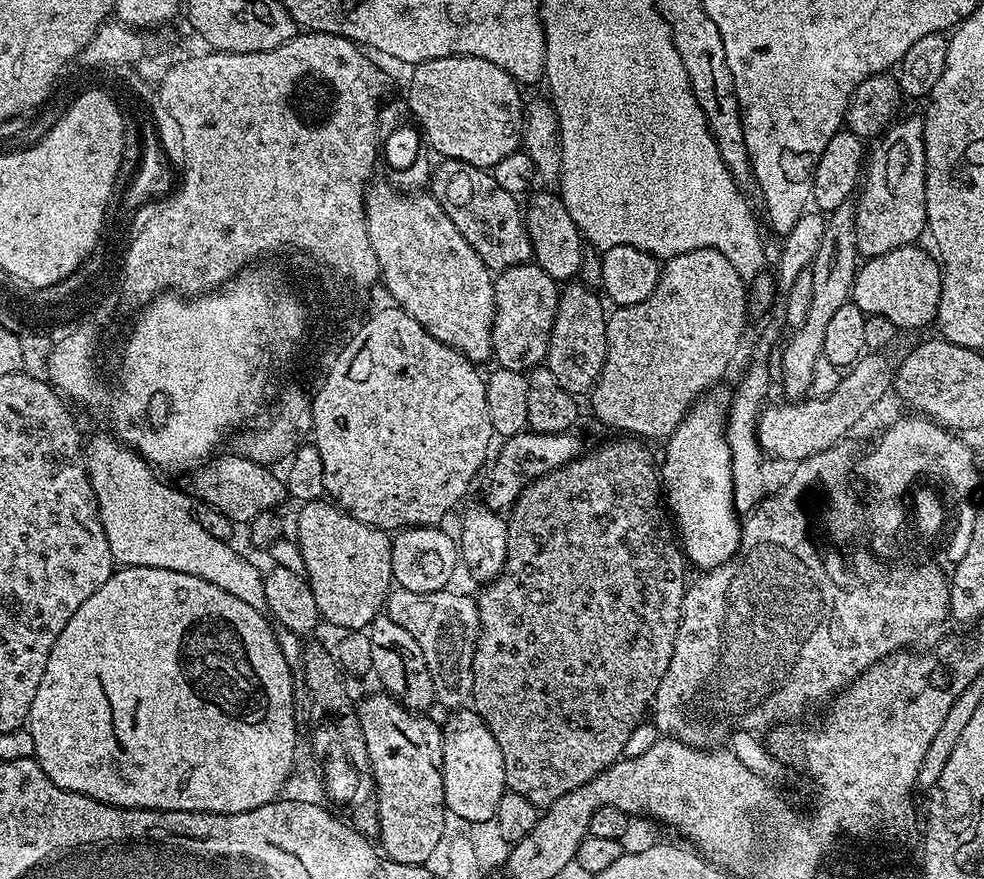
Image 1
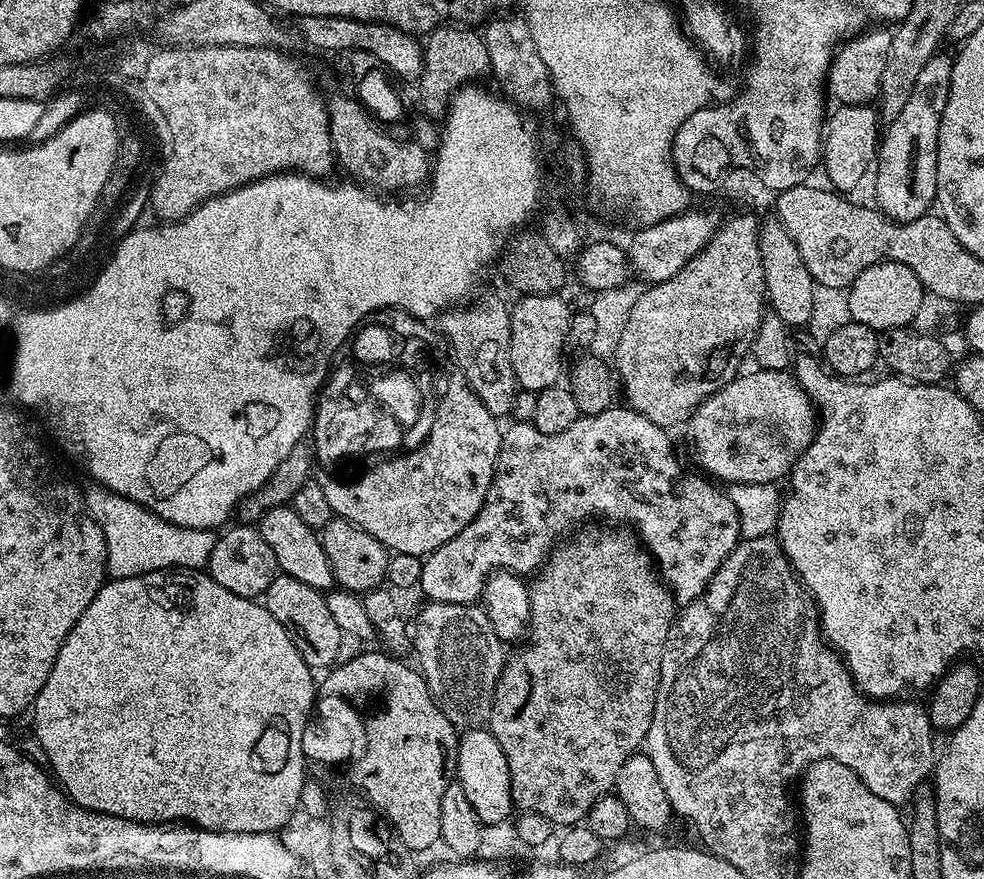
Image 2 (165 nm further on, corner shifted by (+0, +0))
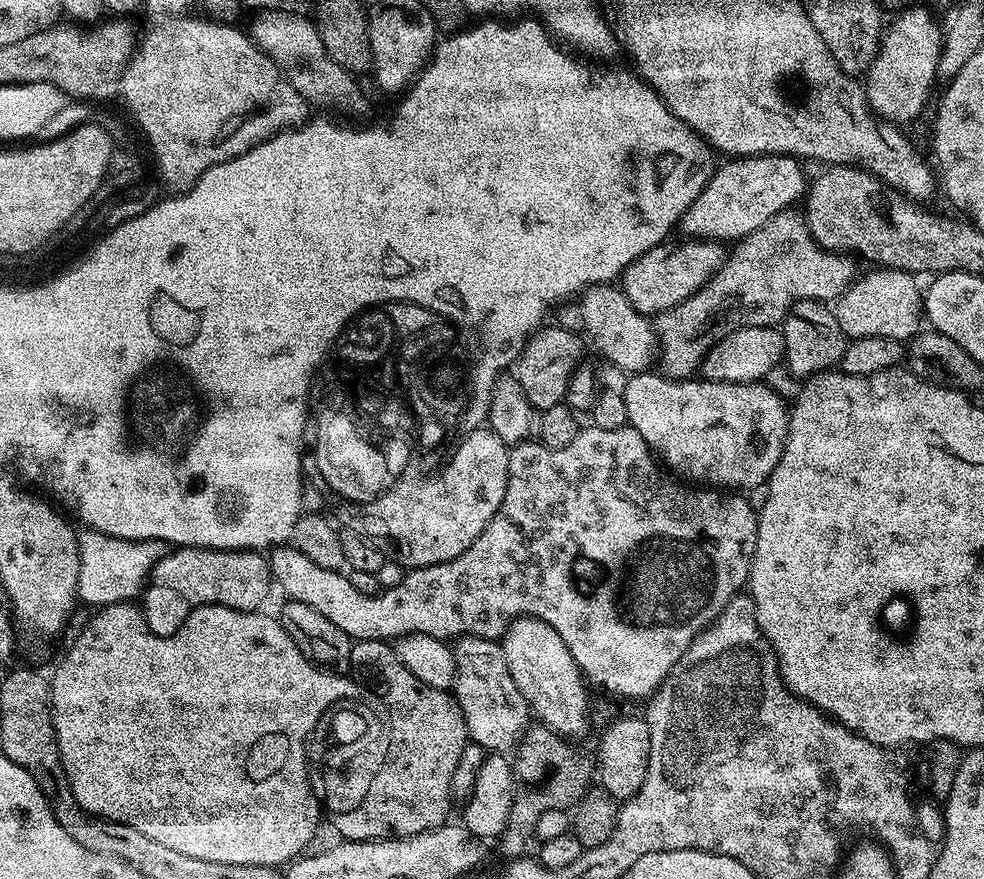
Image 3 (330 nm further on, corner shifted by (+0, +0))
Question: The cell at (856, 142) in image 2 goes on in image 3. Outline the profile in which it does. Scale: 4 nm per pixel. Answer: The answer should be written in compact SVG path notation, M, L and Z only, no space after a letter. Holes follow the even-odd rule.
M912 8L887 25L874 62L868 67L868 81L865 79L862 84L869 108L881 121L905 126L919 114L928 96L928 87L937 77L941 43L941 25L922 8Z

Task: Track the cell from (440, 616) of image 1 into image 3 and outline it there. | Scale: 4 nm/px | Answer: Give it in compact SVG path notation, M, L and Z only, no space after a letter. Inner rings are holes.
M461 636L455 641L452 653L456 667L454 695L464 715L469 741L492 754L515 749L529 727L530 709L518 686L514 686L510 670L506 670L503 647L481 636Z

